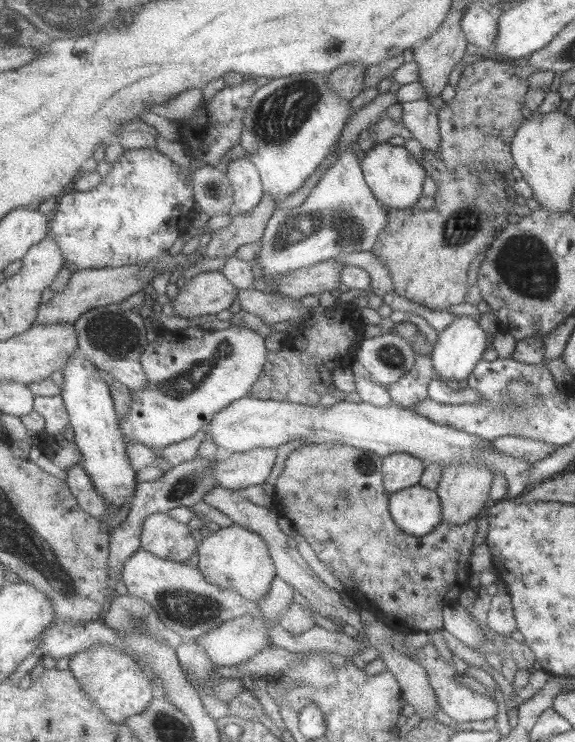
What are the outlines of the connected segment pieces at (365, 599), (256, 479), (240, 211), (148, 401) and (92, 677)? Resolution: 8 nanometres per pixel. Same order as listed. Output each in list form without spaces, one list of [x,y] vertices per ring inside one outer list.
[[[331,442],[323,444],[302,443],[284,461],[283,471],[279,476],[278,484],[275,485],[274,506],[281,516],[286,516],[291,520],[301,537],[313,548],[322,564],[355,594],[355,598],[359,598],[360,607],[368,609],[378,620],[383,620],[394,630],[413,628],[425,632],[426,635],[429,632],[441,631],[444,628],[443,610],[458,603],[459,594],[463,589],[469,588],[471,572],[470,566],[467,564],[467,558],[472,554],[471,548],[473,546],[471,544],[473,544],[473,538],[475,538],[475,520],[465,521],[460,525],[448,524],[447,521],[441,520],[440,524],[431,533],[418,537],[401,530],[401,527],[394,521],[390,510],[390,495],[384,483],[384,457],[380,454],[369,450],[361,450],[347,444],[333,444]]]
[[[269,447],[251,449],[247,452],[232,453],[225,460],[212,466],[218,486],[240,490],[247,486],[263,484],[275,470],[277,450]]]
[[[246,155],[233,160],[227,174],[235,192],[236,206],[233,215],[244,215],[265,196],[260,171]]]
[[[231,325],[226,329],[211,330],[201,326],[170,330],[165,336],[157,336],[148,344],[142,363],[150,383],[143,391],[132,392],[131,408],[120,423],[126,441],[142,442],[151,448],[162,450],[170,444],[187,440],[199,430],[206,428],[217,413],[232,402],[248,397],[257,379],[264,372],[269,350],[265,346],[265,337],[259,332]]]
[[[103,641],[70,660],[70,670],[84,689],[94,698],[97,706],[110,718],[111,722],[126,724],[126,718],[141,714],[152,704],[153,680],[144,668],[129,654]]]

